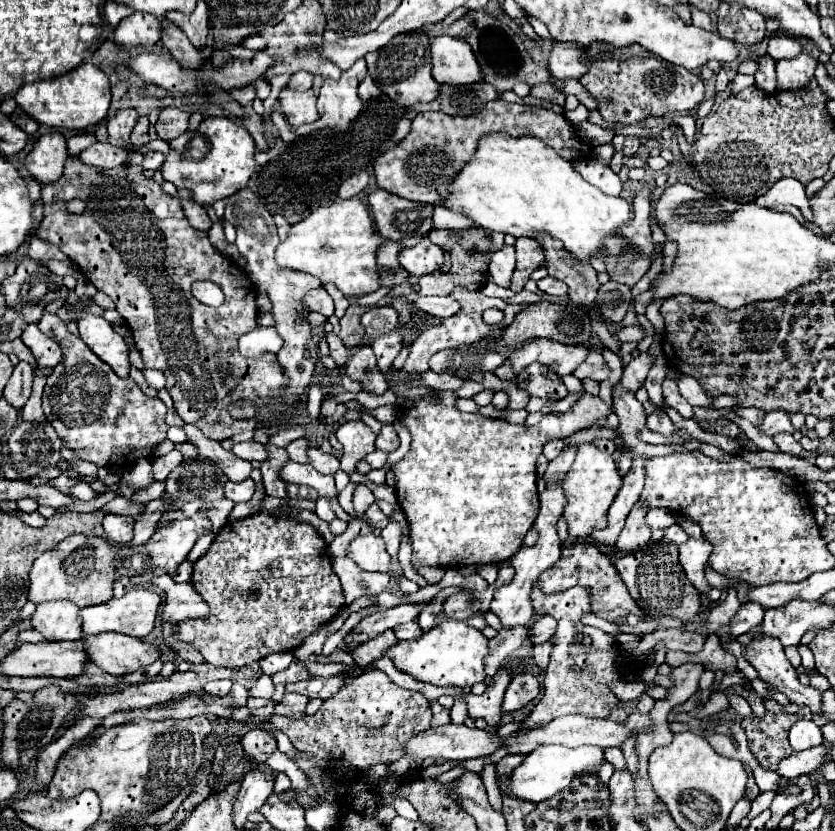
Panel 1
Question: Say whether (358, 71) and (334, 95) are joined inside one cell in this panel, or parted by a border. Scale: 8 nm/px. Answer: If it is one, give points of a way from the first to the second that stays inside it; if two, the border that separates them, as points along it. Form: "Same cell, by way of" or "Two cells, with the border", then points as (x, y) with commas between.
Same cell, by way of (344, 81)

